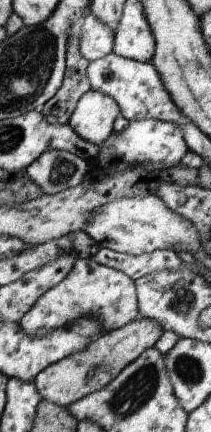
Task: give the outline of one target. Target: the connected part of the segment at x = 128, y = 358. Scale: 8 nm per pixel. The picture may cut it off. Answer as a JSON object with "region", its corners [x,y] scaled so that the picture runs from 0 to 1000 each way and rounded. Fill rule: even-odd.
{"region":[[[654,734],[588,757],[488,771],[384,813],[190,859],[156,882],[185,919],[322,944],[384,921],[488,900],[692,808],[725,806],[768,771],[773,762],[739,743],[678,734]]]}

